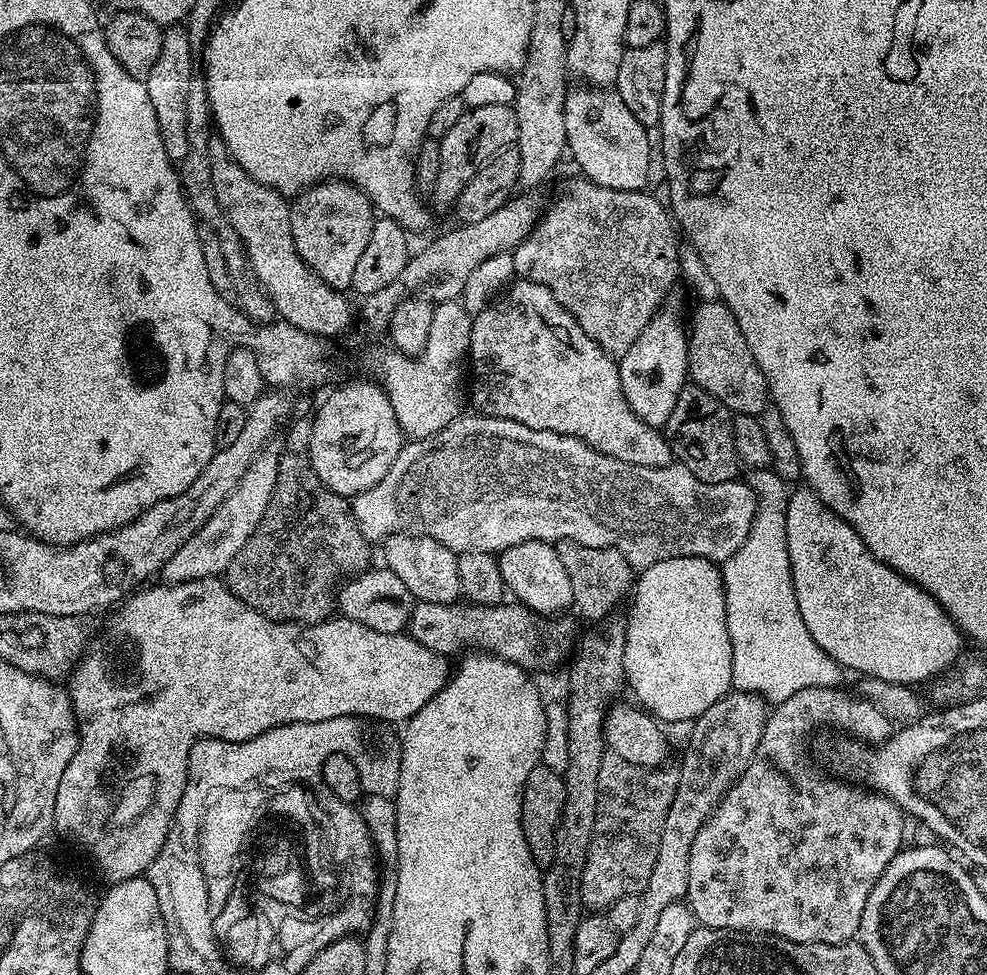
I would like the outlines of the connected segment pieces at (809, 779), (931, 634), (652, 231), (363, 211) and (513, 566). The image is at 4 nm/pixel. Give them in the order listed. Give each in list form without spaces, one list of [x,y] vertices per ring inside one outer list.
[[[819,684],[806,690],[798,690],[798,694],[781,702],[769,715],[768,722],[764,725],[764,733],[758,742],[758,750],[750,766],[734,782],[734,786],[724,795],[722,802],[718,802],[718,806],[710,814],[702,830],[698,830],[698,838],[694,838],[694,847],[690,849],[690,886],[686,903],[703,927],[728,928],[732,932],[766,932],[769,936],[781,936],[799,944],[846,944],[859,933],[862,914],[870,898],[870,890],[874,890],[878,878],[882,878],[886,866],[900,853],[905,843],[904,819],[906,816],[890,798],[832,774],[819,776],[812,769],[810,761],[800,760],[800,736],[810,735],[815,728],[820,728],[823,724],[829,724],[832,728],[841,728],[844,731],[841,733],[851,734],[855,739],[865,742],[883,742],[892,735],[893,721],[888,720],[886,714],[882,714],[882,710],[878,710],[874,702],[864,699],[859,694],[851,696],[850,693],[844,691],[843,687],[826,688]]]
[[[801,486],[797,492],[795,489],[789,495],[786,502],[786,546],[790,550],[790,570],[794,578],[794,594],[798,598],[798,614],[802,614],[802,622],[806,622],[806,630],[810,630],[810,638],[814,638],[814,642],[818,642],[818,646],[822,646],[822,650],[826,650],[826,654],[830,654],[830,658],[834,658],[834,662],[841,664],[849,673],[861,672],[859,675],[864,678],[882,678],[882,682],[920,686],[920,683],[923,685],[925,682],[935,680],[960,656],[962,633],[956,623],[942,610],[940,603],[930,594],[926,594],[926,590],[922,590],[914,582],[910,582],[902,574],[898,574],[890,566],[874,558],[866,542],[862,542],[862,538],[858,538],[856,531],[843,518],[834,514],[834,510],[830,510],[816,497],[813,488]]]
[[[587,178],[581,179],[581,181],[581,184],[566,185],[564,193],[553,202],[552,209],[545,216],[543,213],[537,219],[536,227],[532,229],[532,233],[512,253],[514,270],[519,279],[529,280],[535,284],[546,286],[550,290],[550,294],[554,294],[557,302],[574,317],[578,322],[578,326],[582,326],[582,330],[586,330],[589,338],[603,352],[607,352],[613,358],[619,358],[626,354],[626,350],[630,350],[630,346],[634,346],[634,342],[638,342],[642,330],[646,330],[648,323],[652,321],[657,312],[661,311],[662,305],[665,303],[663,300],[667,298],[668,291],[675,286],[676,280],[678,282],[678,277],[681,275],[679,260],[681,245],[678,241],[676,242],[678,228],[674,223],[673,217],[670,215],[669,209],[663,203],[660,205],[654,197],[647,196],[647,191],[622,192],[620,190],[610,190],[609,188],[599,188],[597,184],[592,183]]]
[[[333,178],[322,180],[308,191],[301,192],[291,201],[290,207],[292,209],[290,214],[292,237],[302,262],[306,262],[310,271],[322,282],[329,284],[331,288],[351,289],[354,270],[358,267],[358,262],[362,262],[362,254],[366,254],[366,246],[370,246],[372,231],[378,219],[378,213],[372,206],[372,199],[361,188],[349,184],[347,180]]]
[[[531,540],[518,546],[510,546],[505,552],[499,553],[500,569],[505,589],[512,592],[517,601],[538,612],[542,616],[555,617],[563,608],[572,608],[572,591],[570,578],[566,574],[566,566],[562,566],[562,558],[558,558],[555,547],[546,540]]]

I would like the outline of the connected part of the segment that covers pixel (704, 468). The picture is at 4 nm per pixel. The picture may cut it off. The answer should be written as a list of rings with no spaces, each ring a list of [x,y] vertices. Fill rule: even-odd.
[[[691,382],[685,383],[684,389],[678,394],[678,402],[674,402],[674,410],[666,425],[668,444],[672,447],[673,457],[679,463],[686,465],[690,474],[694,474],[702,482],[721,484],[727,480],[737,479],[741,475],[739,472],[742,472],[742,465],[734,450],[732,437],[733,415],[729,408],[722,406],[722,402],[718,402],[718,398],[714,398],[714,394],[706,394],[706,390]]]

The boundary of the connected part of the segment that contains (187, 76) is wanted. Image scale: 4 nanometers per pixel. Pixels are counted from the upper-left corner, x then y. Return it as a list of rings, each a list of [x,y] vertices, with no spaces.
[[[165,27],[163,34],[162,54],[158,54],[158,62],[154,62],[144,85],[150,94],[150,103],[154,106],[154,120],[158,122],[158,130],[162,134],[162,147],[166,149],[166,154],[173,162],[179,162],[186,159],[190,150],[186,98],[190,94],[190,86],[194,79],[192,73],[194,49],[183,27]]]

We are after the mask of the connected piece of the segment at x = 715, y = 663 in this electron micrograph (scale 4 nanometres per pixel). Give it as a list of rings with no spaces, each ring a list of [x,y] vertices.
[[[666,558],[666,562],[654,562],[654,566],[643,569],[635,577],[634,591],[630,596],[632,609],[626,615],[626,627],[624,637],[626,638],[626,654],[624,655],[624,674],[627,687],[632,688],[635,703],[645,709],[650,716],[668,724],[680,724],[683,720],[695,722],[714,702],[718,702],[732,688],[732,643],[728,633],[726,622],[726,602],[724,601],[724,577],[721,569],[715,563],[706,558]]]

